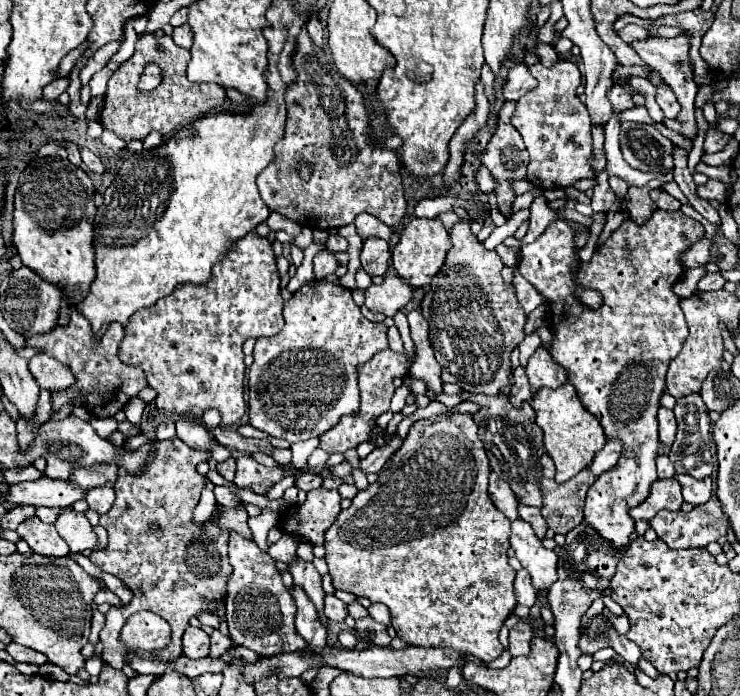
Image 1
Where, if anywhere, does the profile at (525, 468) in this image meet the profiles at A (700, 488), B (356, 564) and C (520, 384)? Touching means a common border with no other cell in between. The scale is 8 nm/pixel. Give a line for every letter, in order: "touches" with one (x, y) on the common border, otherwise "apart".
A: apart
B: touches (482, 443)
C: touches (513, 404)

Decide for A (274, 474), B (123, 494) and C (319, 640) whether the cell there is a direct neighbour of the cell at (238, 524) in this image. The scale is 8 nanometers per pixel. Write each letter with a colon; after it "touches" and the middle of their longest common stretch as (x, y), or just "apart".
A: apart
B: touches (219, 521)
C: apart

